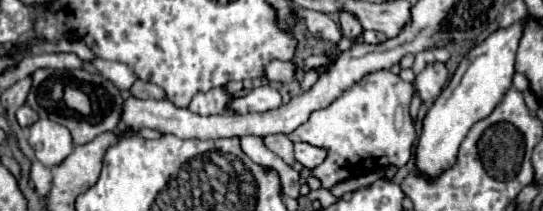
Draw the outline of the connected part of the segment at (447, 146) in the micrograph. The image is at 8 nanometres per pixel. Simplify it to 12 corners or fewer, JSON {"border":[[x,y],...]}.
{"border":[[526,20],[462,58],[422,122],[416,168],[434,178],[512,88]]}

